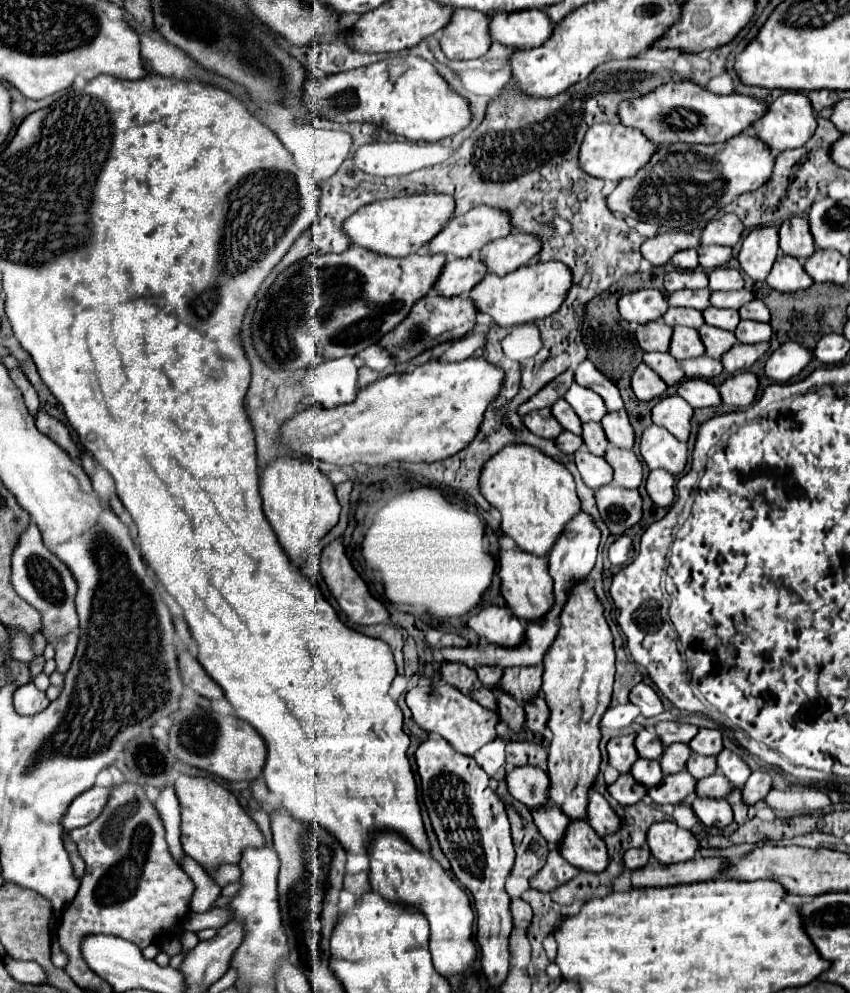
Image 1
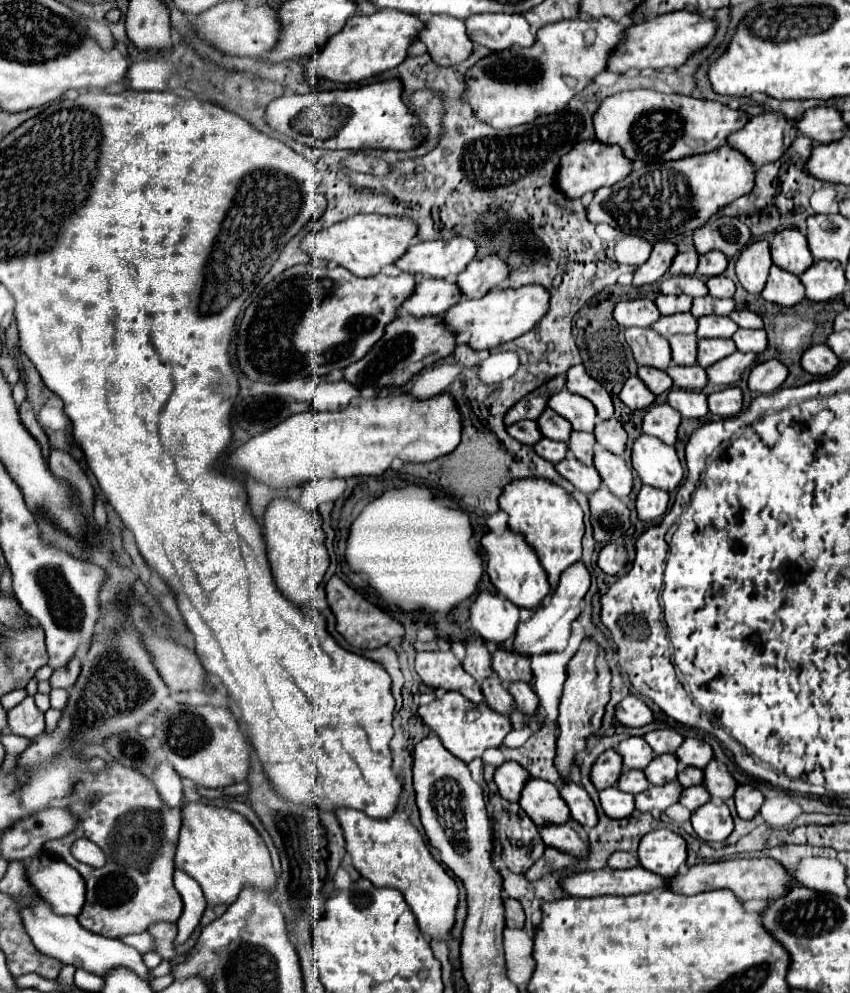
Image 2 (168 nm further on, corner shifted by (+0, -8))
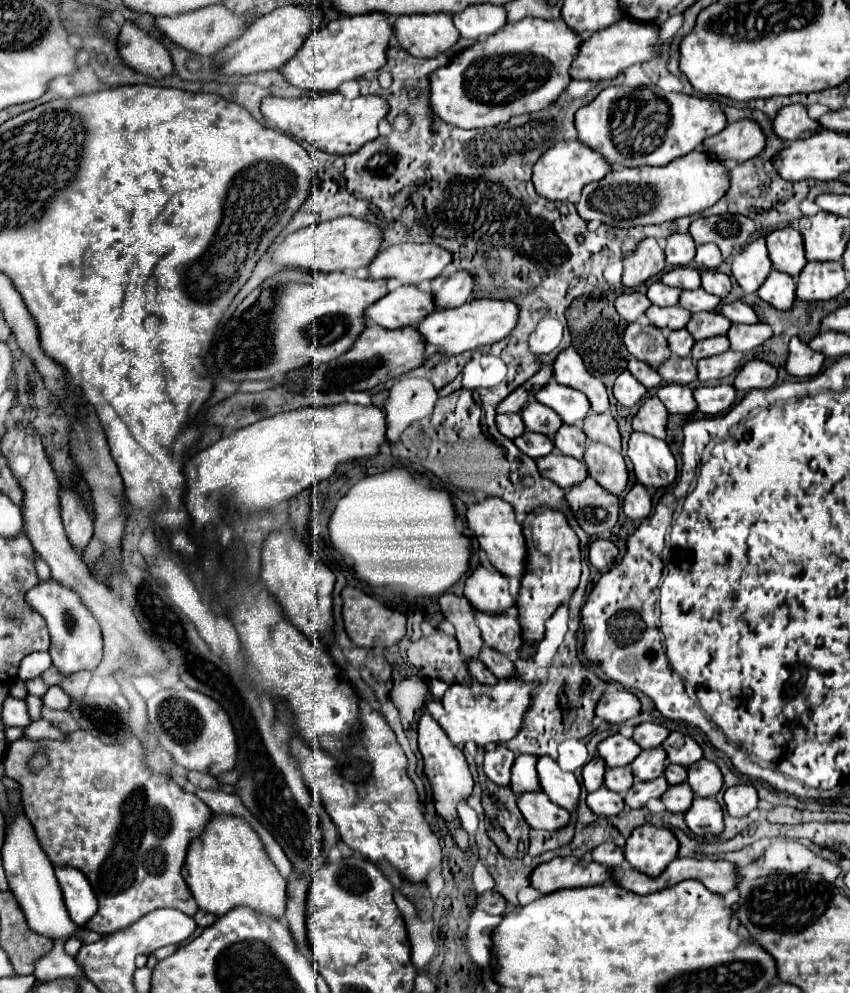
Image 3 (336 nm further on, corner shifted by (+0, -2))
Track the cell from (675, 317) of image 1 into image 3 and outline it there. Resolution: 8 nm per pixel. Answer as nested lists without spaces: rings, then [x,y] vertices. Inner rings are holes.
[[[652,306],[646,312],[648,320],[658,326],[658,328],[666,328],[666,330],[680,330],[688,324],[688,320],[692,318],[692,314],[688,310],[684,310],[682,306],[670,306],[670,308],[660,308],[660,306]]]

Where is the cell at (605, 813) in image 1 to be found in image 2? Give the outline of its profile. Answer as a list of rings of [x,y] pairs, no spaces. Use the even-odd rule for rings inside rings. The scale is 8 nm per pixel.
[[[562,780],[558,784],[558,792],[560,792],[560,798],[568,804],[570,816],[576,822],[580,822],[586,830],[596,826],[596,822],[598,822],[596,808],[594,808],[588,792],[582,786],[578,786],[578,784],[570,782],[570,780]]]

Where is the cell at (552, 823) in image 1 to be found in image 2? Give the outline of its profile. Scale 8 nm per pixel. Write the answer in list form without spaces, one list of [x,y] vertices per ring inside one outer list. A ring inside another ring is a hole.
[[[528,778],[528,784],[524,784],[524,790],[520,792],[518,804],[536,826],[564,824],[570,820],[568,806],[562,802],[556,786],[540,778]]]

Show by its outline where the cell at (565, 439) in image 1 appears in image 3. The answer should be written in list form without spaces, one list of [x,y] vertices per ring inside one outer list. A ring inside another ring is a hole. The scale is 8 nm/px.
[[[524,432],[524,436],[514,440],[518,448],[532,458],[542,458],[554,450],[552,440],[546,434],[536,434],[536,432]]]

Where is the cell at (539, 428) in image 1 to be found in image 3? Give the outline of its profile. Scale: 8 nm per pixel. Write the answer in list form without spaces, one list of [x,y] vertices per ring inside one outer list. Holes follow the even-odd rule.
[[[500,414],[500,416],[496,416],[496,424],[498,424],[500,434],[504,434],[512,440],[526,432],[526,426],[524,426],[520,414]]]

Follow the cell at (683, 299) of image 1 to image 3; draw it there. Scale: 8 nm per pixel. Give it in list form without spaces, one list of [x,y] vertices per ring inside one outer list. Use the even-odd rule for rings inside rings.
[[[654,282],[648,288],[648,298],[656,306],[676,306],[680,300],[680,294],[682,294],[680,288],[670,288],[670,286],[664,286],[662,282]]]

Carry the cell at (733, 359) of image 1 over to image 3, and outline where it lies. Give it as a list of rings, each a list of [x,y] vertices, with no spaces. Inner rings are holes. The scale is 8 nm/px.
[[[728,350],[724,354],[698,360],[698,380],[700,382],[706,382],[706,380],[722,380],[722,378],[730,376],[734,370],[738,370],[742,358],[744,358],[742,352]]]

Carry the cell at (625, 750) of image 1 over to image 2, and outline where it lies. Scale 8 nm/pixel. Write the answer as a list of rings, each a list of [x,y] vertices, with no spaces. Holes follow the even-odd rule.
[[[606,750],[594,762],[592,772],[590,772],[590,780],[592,780],[594,788],[600,792],[604,788],[614,786],[616,780],[620,778],[620,772],[622,772],[622,758],[614,750]]]

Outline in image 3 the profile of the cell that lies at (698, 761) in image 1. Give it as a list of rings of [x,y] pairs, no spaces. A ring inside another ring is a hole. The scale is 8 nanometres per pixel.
[[[668,764],[664,776],[666,776],[666,780],[668,780],[670,784],[680,784],[680,782],[686,782],[686,778],[688,778],[688,768],[686,768],[686,766],[680,766],[680,764]]]

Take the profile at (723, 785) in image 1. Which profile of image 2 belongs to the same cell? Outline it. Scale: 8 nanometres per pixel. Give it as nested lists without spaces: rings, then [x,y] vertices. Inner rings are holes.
[[[692,786],[692,788],[684,788],[682,796],[680,796],[680,804],[686,806],[690,812],[694,812],[696,808],[700,808],[702,804],[706,804],[710,800],[708,790],[704,790],[704,786]]]

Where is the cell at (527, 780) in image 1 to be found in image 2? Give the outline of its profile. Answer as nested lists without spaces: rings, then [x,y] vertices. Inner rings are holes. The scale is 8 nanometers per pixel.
[[[504,762],[502,766],[496,768],[494,772],[494,782],[508,802],[518,802],[520,790],[528,782],[528,772],[518,764],[518,762]]]

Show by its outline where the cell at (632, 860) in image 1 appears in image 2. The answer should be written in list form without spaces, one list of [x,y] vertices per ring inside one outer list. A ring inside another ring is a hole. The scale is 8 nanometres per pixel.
[[[616,852],[608,858],[608,866],[614,868],[614,870],[626,870],[626,868],[638,866],[638,858],[628,854],[628,852]]]

